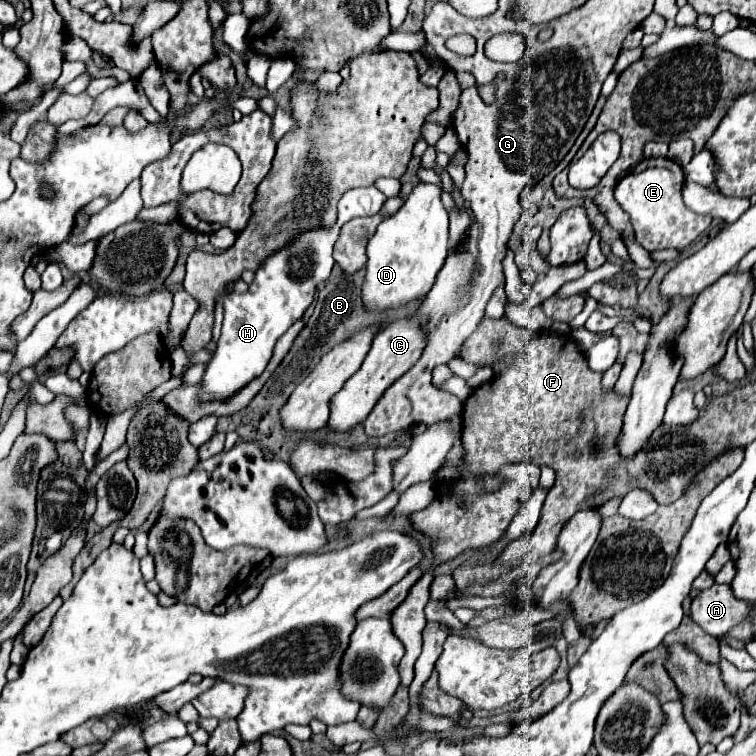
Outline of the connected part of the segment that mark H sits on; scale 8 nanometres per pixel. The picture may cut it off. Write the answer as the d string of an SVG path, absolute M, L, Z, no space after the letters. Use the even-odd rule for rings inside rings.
M374 186L346 190L346 194L338 202L338 218L334 226L330 226L330 230L308 230L306 234L298 234L298 238L294 238L290 246L284 246L282 250L278 250L278 254L272 254L270 258L266 258L266 262L262 262L262 266L256 270L254 282L244 294L238 294L234 290L224 292L222 334L218 340L218 348L208 360L204 376L198 382L200 402L224 402L264 372L276 340L304 316L314 300L318 284L330 278L334 268L332 248L338 240L342 224L358 216L378 214L384 200L386 196Z

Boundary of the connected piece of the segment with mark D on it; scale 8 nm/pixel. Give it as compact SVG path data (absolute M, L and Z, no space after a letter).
M416 184L402 208L382 220L376 234L368 242L366 280L362 288L364 306L396 308L424 296L442 262L448 256L448 212L442 206L442 190L438 184Z

